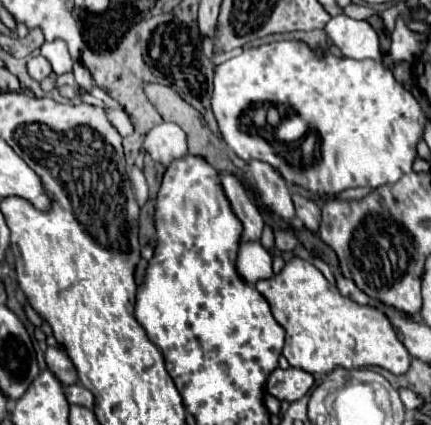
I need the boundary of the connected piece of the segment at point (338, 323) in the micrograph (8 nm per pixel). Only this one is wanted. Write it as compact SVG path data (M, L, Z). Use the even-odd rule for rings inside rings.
M294 257L278 275L258 281L256 291L268 301L276 323L286 331L282 355L292 367L312 375L332 373L338 367L362 369L370 365L394 375L410 369L412 357L398 339L388 315L376 307L342 297L312 263Z

